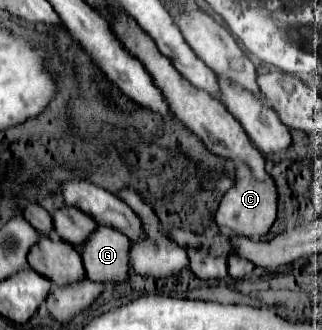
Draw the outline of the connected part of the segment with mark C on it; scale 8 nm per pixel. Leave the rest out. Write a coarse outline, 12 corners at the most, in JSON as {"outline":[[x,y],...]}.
{"outline":[[134,27],[122,45],[144,63],[172,113],[208,151],[234,163],[216,223],[264,237],[276,183],[242,125],[190,87]]}

